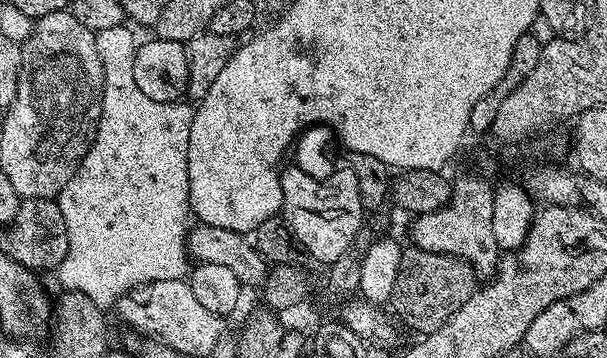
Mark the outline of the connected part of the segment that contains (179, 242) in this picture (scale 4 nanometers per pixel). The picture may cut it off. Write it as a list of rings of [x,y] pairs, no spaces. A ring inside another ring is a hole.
[[[126,24],[117,27],[106,28],[105,31],[95,34],[97,51],[103,56],[103,102],[101,103],[101,115],[99,116],[99,127],[95,131],[95,138],[91,141],[89,151],[85,159],[77,167],[73,179],[65,183],[65,187],[58,195],[58,203],[61,207],[61,215],[65,215],[65,227],[69,235],[69,251],[65,259],[59,264],[57,276],[63,284],[64,290],[72,289],[81,291],[81,295],[89,295],[93,303],[97,303],[100,309],[107,311],[130,291],[136,289],[138,285],[144,285],[150,281],[160,281],[161,279],[184,280],[189,273],[189,264],[187,265],[187,253],[189,257],[189,224],[187,217],[192,216],[191,200],[189,199],[189,171],[187,170],[187,156],[189,155],[189,127],[193,127],[194,108],[186,100],[170,101],[169,103],[157,103],[149,99],[137,87],[136,80],[133,79],[133,59],[137,48],[137,40],[131,34]]]

